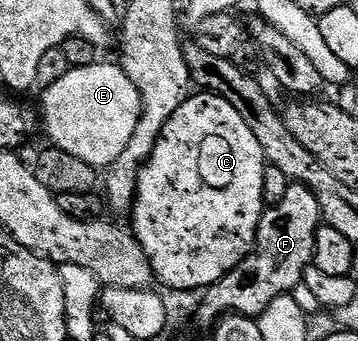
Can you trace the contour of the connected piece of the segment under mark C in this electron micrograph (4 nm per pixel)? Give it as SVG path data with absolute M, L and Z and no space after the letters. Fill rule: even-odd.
M207 91L189 97L170 123L162 127L162 135L148 162L140 168L136 202L130 214L130 232L142 251L146 251L152 276L168 289L197 289L217 285L254 247L260 217L265 211L263 171L266 162L258 139L246 127L242 115Z

